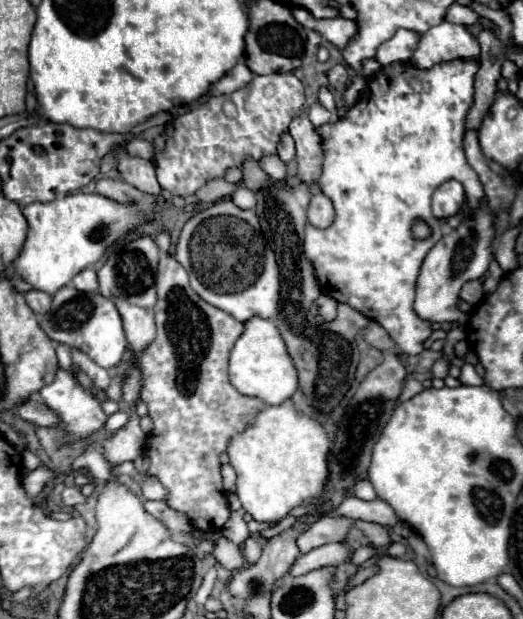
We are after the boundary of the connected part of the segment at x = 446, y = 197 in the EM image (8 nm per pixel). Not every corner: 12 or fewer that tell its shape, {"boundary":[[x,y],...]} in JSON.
{"boundary":[[460,181],[442,183],[432,197],[432,213],[448,219],[462,209]]}

